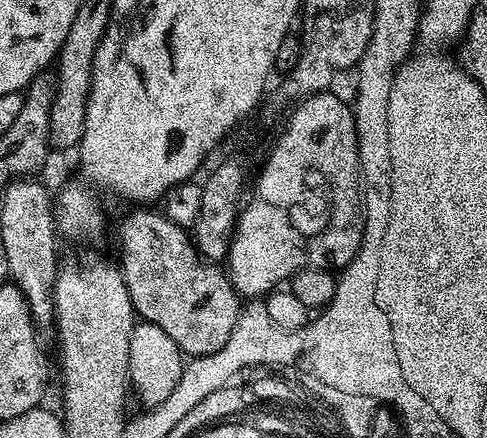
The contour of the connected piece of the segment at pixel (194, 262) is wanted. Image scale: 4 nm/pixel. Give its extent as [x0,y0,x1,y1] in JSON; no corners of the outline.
[117,207,242,357]

